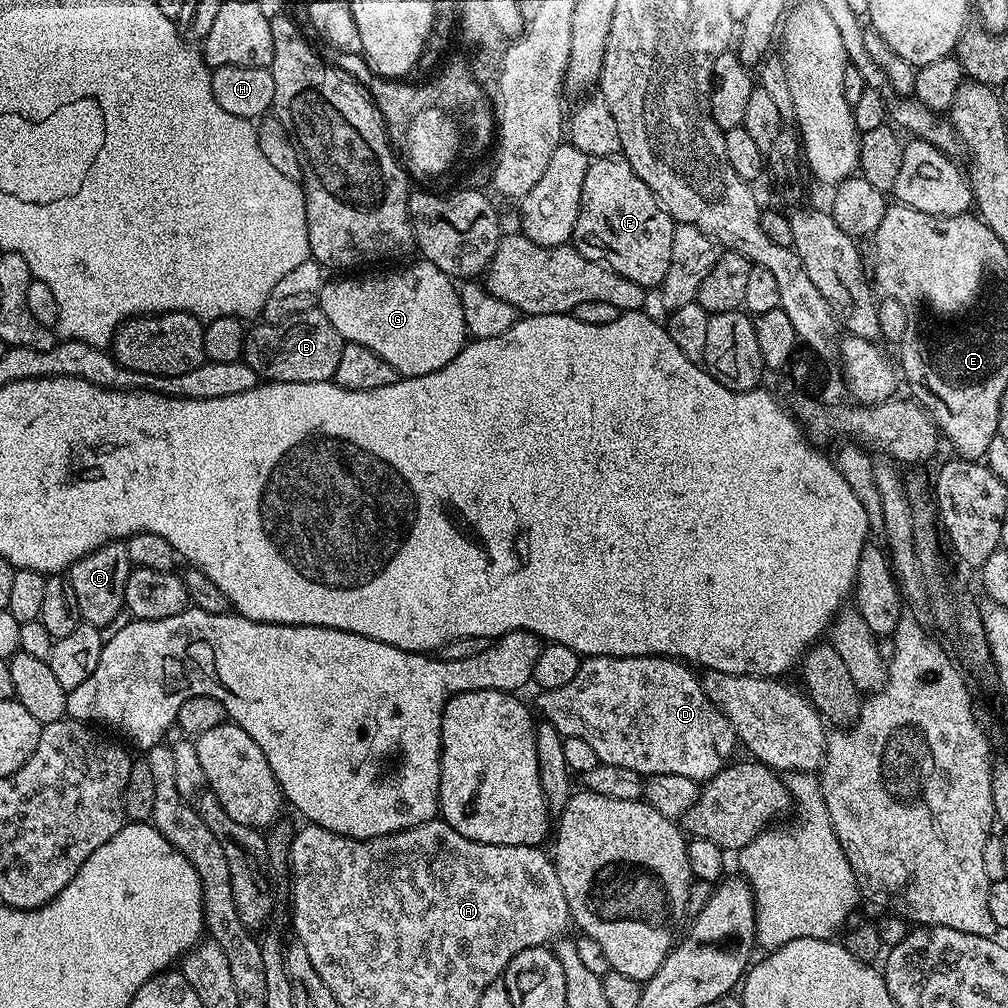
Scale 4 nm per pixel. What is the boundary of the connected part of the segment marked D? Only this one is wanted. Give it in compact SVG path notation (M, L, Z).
M590 656L581 659L578 674L574 674L573 680L568 685L558 686L558 690L541 691L536 704L540 707L539 715L550 721L559 730L561 736L582 738L590 742L590 746L598 753L601 764L626 766L626 770L638 770L645 778L658 774L682 774L697 782L707 782L728 767L733 759L732 751L738 748L738 741L736 731L732 729L730 722L716 709L714 702L710 702L710 698L704 692L704 688L700 685L700 676L691 671L695 672L687 663L667 656Z

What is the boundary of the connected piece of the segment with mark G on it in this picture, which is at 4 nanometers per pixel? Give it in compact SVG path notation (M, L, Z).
M419 263L377 276L344 274L341 280L329 279L320 291L318 305L343 340L374 350L404 378L442 370L463 350L468 332L453 277L438 270L438 266Z

